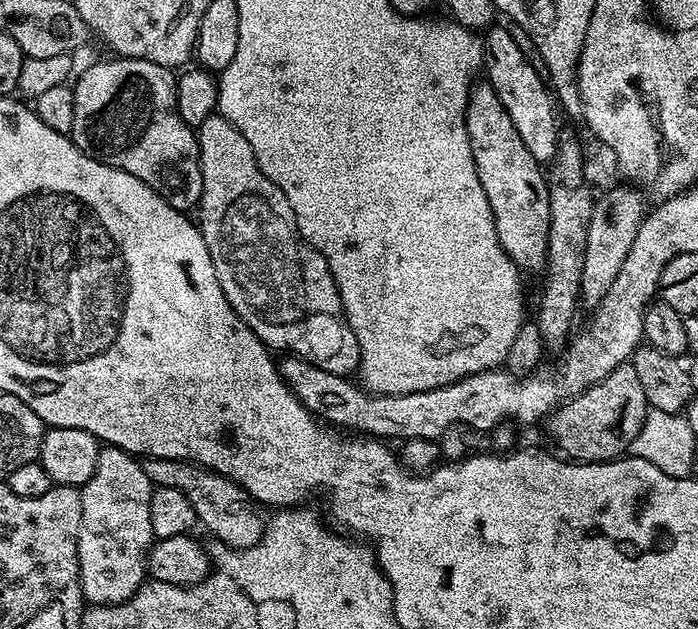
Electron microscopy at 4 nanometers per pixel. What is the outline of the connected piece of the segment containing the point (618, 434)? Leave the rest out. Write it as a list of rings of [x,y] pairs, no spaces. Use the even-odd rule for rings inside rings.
[[[631,363],[619,364],[614,371],[606,374],[606,378],[602,378],[596,384],[592,384],[585,392],[565,399],[547,417],[548,436],[561,448],[559,451],[573,461],[603,462],[606,460],[615,460],[623,457],[629,451],[634,438],[637,438],[639,431],[642,430],[643,422],[649,409],[646,394],[643,393],[642,385],[638,382],[638,376],[635,370],[632,369]]]

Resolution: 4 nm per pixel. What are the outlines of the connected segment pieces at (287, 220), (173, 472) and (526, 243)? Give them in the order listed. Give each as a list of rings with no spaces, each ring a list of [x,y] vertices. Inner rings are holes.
[[[208,116],[198,127],[198,139],[202,170],[198,227],[204,235],[206,250],[210,250],[222,294],[226,294],[230,306],[269,349],[281,348],[281,353],[301,356],[322,370],[330,370],[330,374],[351,377],[360,367],[358,338],[354,338],[354,330],[350,330],[330,266],[322,253],[302,238],[294,210],[290,210],[290,202],[286,202],[286,194],[262,174],[254,150],[250,150],[250,142],[246,142],[225,116]]]
[[[148,458],[143,461],[143,465],[146,478],[150,478],[153,485],[182,490],[182,494],[186,494],[190,506],[194,506],[197,521],[201,525],[205,524],[216,535],[215,539],[219,543],[227,544],[230,548],[249,548],[260,541],[266,523],[265,517],[260,517],[261,509],[233,480],[187,460]]]
[[[481,82],[469,91],[464,121],[468,145],[478,170],[478,182],[482,182],[482,190],[486,190],[502,250],[506,250],[516,267],[525,273],[536,272],[539,268],[541,271],[548,262],[551,220],[549,181],[541,161],[526,150],[526,142],[522,142],[518,130],[514,130],[514,122],[510,122],[510,114],[506,114],[491,84]]]

